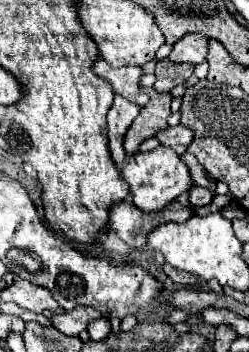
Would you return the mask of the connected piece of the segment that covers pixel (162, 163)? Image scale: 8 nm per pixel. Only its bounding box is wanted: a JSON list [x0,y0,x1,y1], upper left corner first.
[122,145,194,213]

